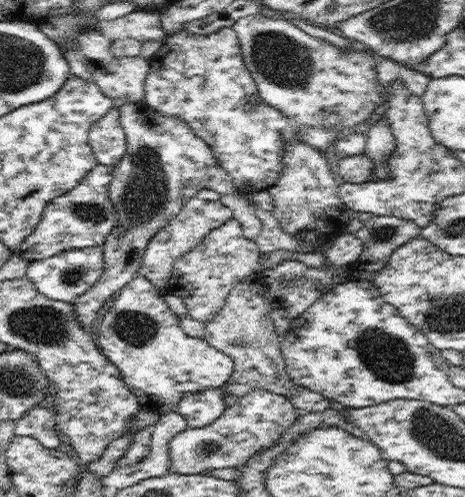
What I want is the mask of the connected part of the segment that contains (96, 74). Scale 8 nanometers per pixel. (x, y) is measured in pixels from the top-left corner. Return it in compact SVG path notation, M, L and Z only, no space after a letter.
M96 30L79 32L76 36L76 48L65 52L64 58L69 63L72 75L92 81L94 85L100 87L104 96L110 97L113 101L121 99L124 103L143 102L146 78L150 72L149 60L139 55L114 58L110 52L110 47L112 47L112 40L108 40L104 34L100 34Z

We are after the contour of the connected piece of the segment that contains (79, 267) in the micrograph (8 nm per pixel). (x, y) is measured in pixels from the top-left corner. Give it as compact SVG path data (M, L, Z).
M91 247L65 250L51 257L32 261L27 268L27 277L34 283L36 290L44 294L44 297L75 305L78 298L95 285L103 272L103 249Z

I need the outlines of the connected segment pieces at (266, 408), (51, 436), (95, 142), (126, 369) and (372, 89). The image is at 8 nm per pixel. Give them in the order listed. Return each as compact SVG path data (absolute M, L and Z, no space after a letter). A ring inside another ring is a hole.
M255 388L232 403L212 424L184 429L171 440L171 464L166 473L204 474L217 468L241 470L253 456L272 448L302 412L288 398Z
M35 406L15 423L15 434L31 436L40 441L44 448L65 448L61 430L57 426L55 408Z
M113 107L89 128L89 141L98 164L113 168L120 163L127 150L127 140L120 124L119 107Z
M138 274L112 301L104 321L95 325L96 343L103 355L116 365L130 392L139 398L142 410L160 414L174 411L185 394L226 385L234 368L226 353L180 328L180 321L170 310L165 296L162 288Z
M260 14L240 18L231 27L238 36L243 62L252 75L258 88L258 96L270 106L289 116L295 124L304 126L340 127L341 130L369 120L385 106L382 94L377 87L376 60L367 49L356 45L350 51L341 51L322 40L318 40L300 30L294 23L274 20Z

